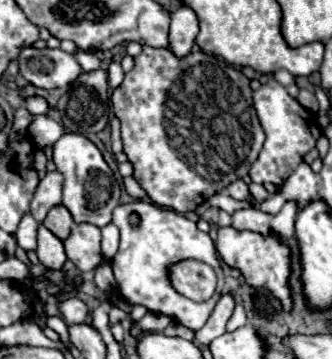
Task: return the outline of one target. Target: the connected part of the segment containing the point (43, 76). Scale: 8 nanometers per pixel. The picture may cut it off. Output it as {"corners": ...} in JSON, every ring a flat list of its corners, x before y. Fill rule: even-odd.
{"corners":[[24,46,16,58,20,74,38,88,60,88,74,82,82,68,72,54,60,48,34,48]]}

